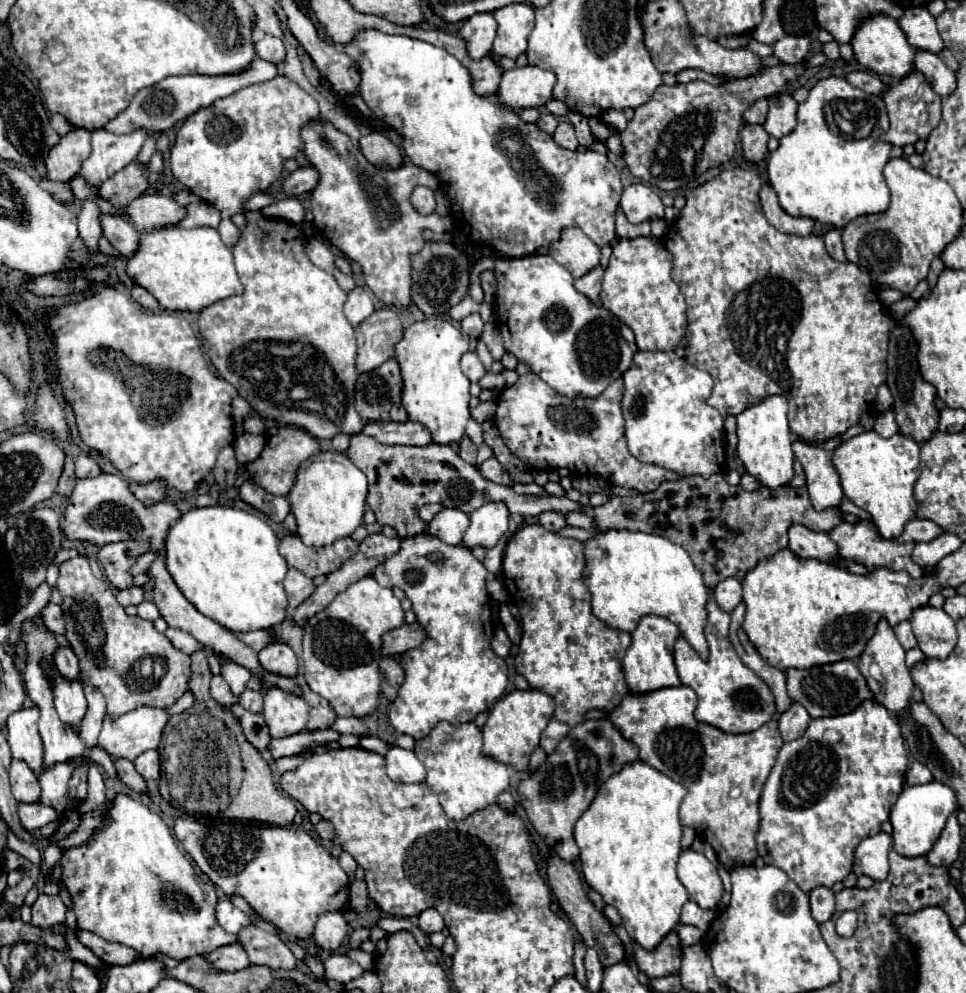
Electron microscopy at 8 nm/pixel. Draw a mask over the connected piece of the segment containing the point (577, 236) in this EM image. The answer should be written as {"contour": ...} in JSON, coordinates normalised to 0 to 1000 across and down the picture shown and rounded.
{"contour":[[[599,229],[583,231],[581,239],[568,247],[568,257],[595,281],[620,265],[620,249]]]}

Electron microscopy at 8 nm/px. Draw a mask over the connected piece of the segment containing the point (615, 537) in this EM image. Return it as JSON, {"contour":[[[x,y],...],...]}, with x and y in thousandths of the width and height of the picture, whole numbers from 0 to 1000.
{"contour":[[[628,533],[628,535],[618,535],[616,541],[604,545],[604,559],[606,559],[604,581],[612,597],[612,617],[620,625],[628,627],[630,631],[653,637],[655,631],[659,629],[659,623],[664,623],[664,619],[684,619],[697,625],[703,631],[705,639],[709,639],[715,652],[726,660],[726,664],[730,664],[730,660],[734,658],[728,639],[730,607],[736,597],[730,591],[726,577],[719,573],[717,565],[713,563],[707,551],[701,551],[699,547],[695,547],[684,539],[672,539],[672,537],[649,535],[649,533]]]}

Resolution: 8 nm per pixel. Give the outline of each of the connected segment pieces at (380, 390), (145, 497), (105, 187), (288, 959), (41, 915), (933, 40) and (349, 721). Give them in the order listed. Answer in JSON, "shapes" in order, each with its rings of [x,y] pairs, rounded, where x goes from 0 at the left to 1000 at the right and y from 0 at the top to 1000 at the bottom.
{"shapes":[[[[401,362],[390,374],[376,376],[367,390],[367,412],[378,426],[419,426],[421,414],[415,406],[417,382],[411,362]]],[[[158,484],[152,488],[136,488],[136,494],[138,494],[138,498],[142,498],[142,503],[146,503],[154,509],[171,503],[171,488],[167,484]]],[[[142,164],[131,166],[129,170],[125,170],[123,174],[119,174],[117,178],[113,178],[107,186],[105,186],[105,198],[115,202],[121,210],[131,208],[138,200],[142,200],[148,192],[152,192],[154,184],[152,184],[152,174],[146,172],[142,168]]],[[[254,934],[247,938],[247,948],[252,950],[262,972],[276,972],[281,976],[303,976],[307,970],[297,950],[285,940],[276,940],[268,934]]],[[[42,899],[34,911],[34,925],[32,930],[38,934],[53,936],[57,932],[63,932],[67,927],[69,913],[63,907],[61,901],[47,901]]],[[[941,7],[931,19],[931,27],[935,29],[939,43],[947,49],[955,49],[962,53],[974,53],[976,39],[970,31],[968,17],[958,7]]],[[[349,722],[345,728],[345,734],[351,738],[365,738],[365,740],[380,740],[382,734],[378,732],[378,728],[374,724],[367,722]]]]}

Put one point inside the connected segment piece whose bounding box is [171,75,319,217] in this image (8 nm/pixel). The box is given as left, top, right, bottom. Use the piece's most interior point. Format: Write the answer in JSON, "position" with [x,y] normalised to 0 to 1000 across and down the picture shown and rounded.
{"position":[244,148]}

